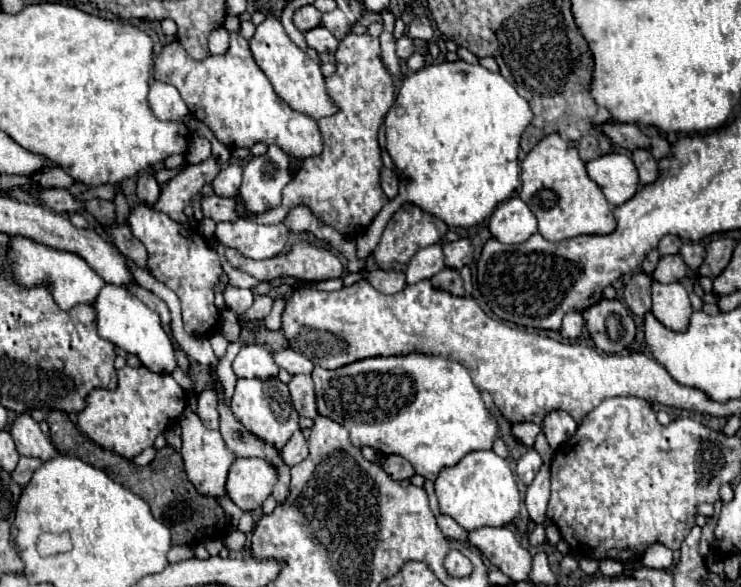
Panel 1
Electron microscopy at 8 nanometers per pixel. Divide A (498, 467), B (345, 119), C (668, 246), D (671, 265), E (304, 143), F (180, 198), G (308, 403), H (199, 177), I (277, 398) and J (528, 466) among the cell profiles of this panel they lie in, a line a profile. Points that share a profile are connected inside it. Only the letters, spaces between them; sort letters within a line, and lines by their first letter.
A
B
C
D
E
F H
G
I
J

